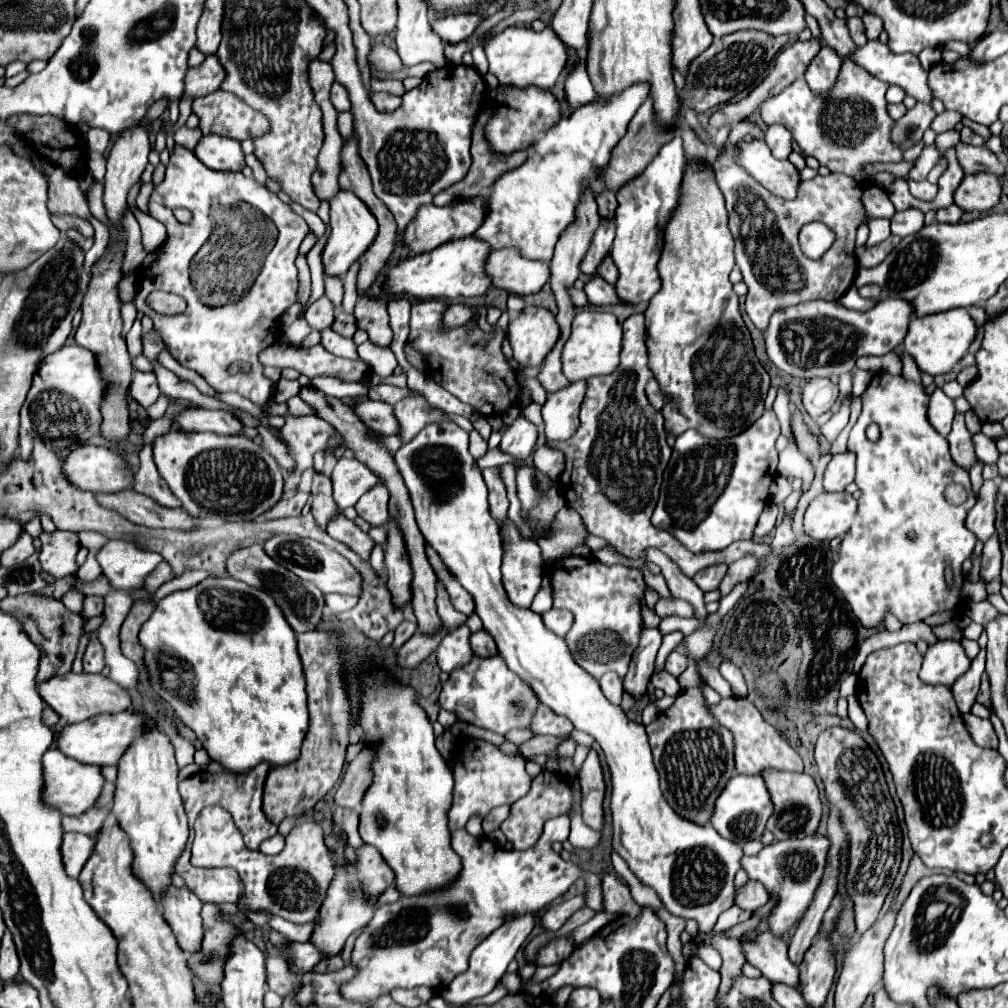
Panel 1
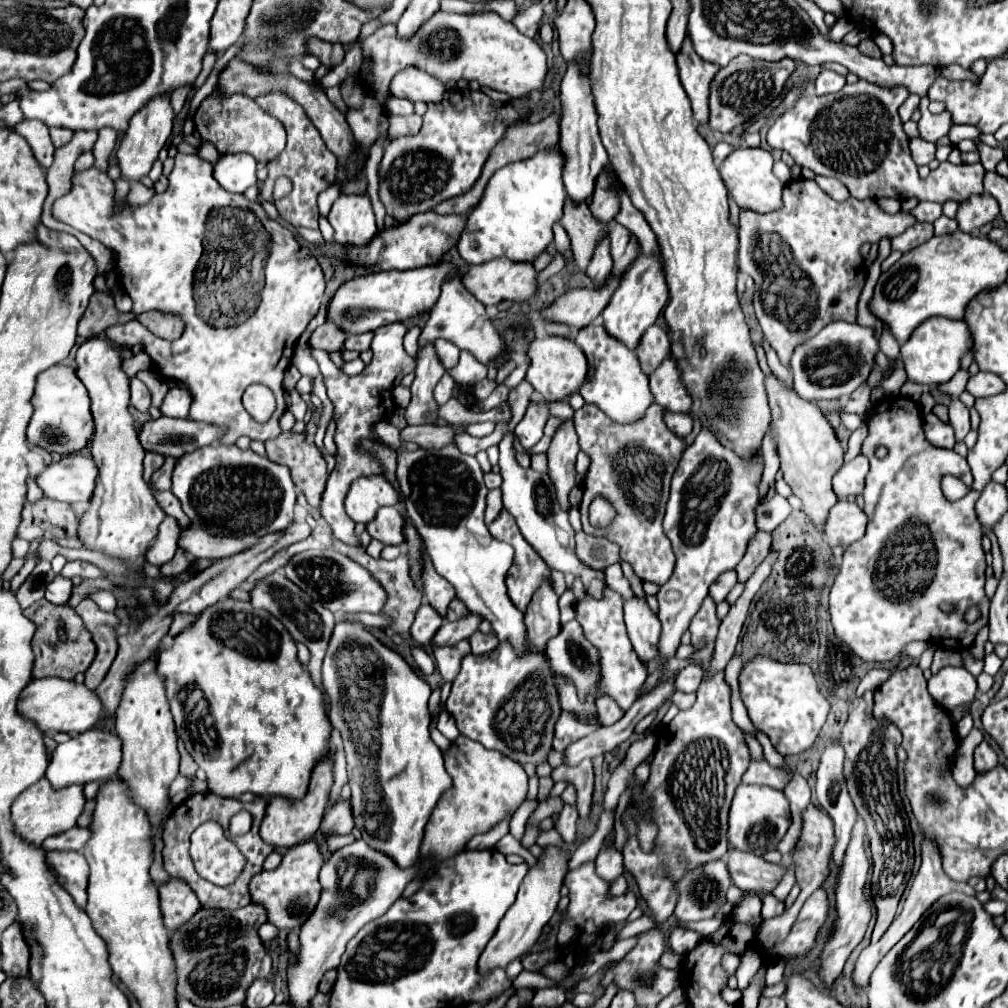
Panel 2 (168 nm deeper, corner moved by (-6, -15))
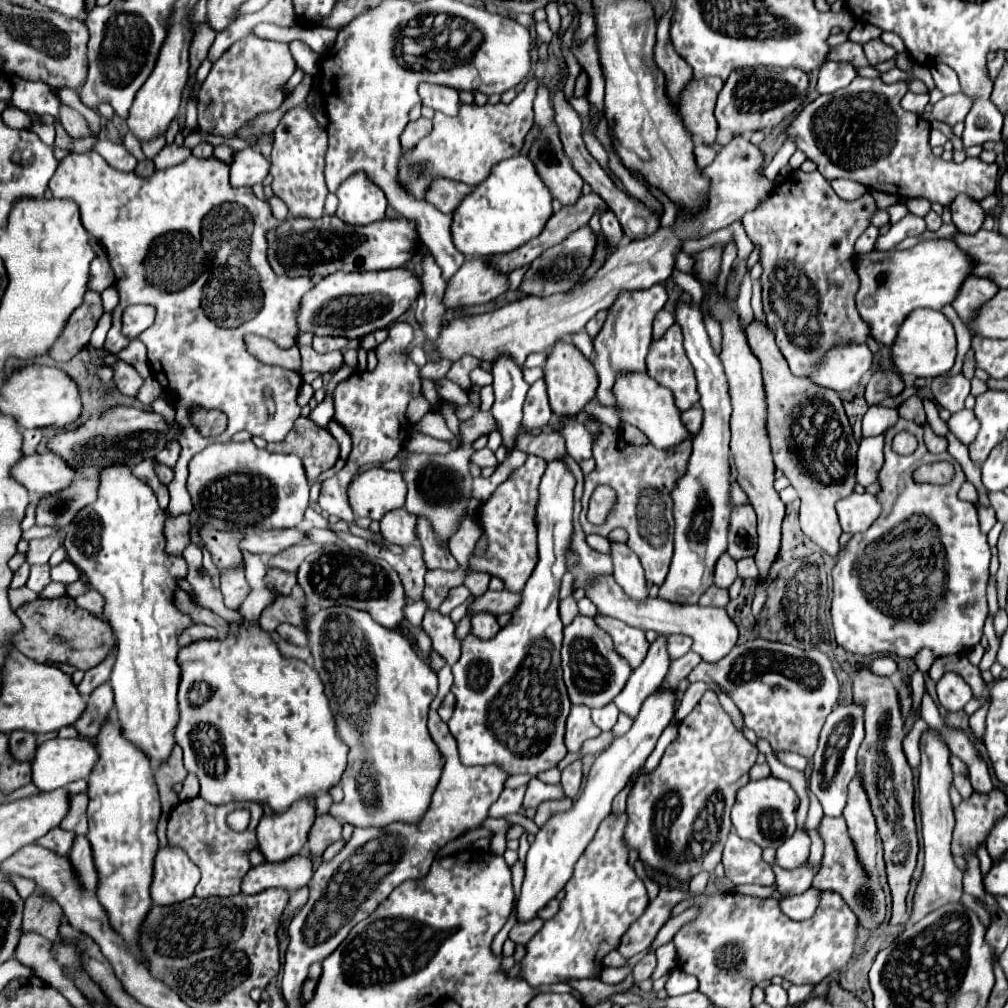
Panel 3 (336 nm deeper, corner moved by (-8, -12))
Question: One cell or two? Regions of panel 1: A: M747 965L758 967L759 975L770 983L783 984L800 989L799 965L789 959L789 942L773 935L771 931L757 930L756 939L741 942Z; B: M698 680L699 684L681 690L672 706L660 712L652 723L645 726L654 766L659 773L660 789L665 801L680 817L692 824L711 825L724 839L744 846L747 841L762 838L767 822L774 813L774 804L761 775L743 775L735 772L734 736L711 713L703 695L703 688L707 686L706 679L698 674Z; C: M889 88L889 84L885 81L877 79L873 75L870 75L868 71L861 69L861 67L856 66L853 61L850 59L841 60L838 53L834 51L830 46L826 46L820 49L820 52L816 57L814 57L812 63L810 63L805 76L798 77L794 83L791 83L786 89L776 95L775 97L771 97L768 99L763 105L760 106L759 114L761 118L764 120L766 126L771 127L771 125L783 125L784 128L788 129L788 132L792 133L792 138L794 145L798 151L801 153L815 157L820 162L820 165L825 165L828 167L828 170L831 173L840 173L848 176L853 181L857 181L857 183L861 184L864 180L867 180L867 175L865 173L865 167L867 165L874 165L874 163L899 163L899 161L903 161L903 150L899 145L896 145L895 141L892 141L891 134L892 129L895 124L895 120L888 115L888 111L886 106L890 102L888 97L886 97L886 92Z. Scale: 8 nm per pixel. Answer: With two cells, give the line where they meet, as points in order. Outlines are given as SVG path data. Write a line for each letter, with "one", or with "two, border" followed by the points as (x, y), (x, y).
A: one
B: two, border (735, 772), (725, 784), (714, 803), (713, 812), (710, 817), (711, 824)
C: two, border (842, 60), (836, 80), (827, 91), (819, 93), (812, 89), (807, 84), (805, 76)

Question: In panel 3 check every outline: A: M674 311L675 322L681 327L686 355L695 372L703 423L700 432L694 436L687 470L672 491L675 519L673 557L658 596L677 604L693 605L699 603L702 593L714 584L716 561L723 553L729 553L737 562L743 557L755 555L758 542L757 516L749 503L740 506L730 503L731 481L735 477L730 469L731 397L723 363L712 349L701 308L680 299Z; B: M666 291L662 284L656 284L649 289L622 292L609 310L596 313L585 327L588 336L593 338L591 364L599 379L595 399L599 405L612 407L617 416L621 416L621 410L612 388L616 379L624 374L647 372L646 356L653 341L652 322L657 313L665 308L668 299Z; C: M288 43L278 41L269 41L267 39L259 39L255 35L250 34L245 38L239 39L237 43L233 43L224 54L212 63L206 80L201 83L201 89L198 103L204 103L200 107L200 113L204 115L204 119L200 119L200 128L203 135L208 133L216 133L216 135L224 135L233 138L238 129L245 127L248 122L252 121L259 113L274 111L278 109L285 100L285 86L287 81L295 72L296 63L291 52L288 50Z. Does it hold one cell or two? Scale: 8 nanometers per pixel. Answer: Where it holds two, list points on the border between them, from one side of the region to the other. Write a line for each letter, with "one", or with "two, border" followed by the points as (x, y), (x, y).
A: two, border (731, 504), (730, 520), (727, 526), (727, 551)
B: two, border (609, 310), (599, 331), (593, 338)
C: one

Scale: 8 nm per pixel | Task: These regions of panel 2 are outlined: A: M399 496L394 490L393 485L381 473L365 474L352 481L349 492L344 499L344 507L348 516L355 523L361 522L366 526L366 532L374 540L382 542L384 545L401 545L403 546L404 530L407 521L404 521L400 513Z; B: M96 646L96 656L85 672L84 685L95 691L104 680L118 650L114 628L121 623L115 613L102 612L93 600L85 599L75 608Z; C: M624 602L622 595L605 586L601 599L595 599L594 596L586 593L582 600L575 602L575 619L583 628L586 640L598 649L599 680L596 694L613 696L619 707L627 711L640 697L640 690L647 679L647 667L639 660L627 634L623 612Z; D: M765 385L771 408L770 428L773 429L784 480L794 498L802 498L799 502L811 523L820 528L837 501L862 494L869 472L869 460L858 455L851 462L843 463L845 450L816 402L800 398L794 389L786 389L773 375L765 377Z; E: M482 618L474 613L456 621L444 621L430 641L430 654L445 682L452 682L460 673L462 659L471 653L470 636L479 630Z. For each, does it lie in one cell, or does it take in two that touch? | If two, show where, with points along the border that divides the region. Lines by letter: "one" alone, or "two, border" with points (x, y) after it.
A: two, border (397, 505), (380, 507), (365, 525)
B: one
C: one
D: two, border (843, 463), (830, 481), (837, 500)
E: two, border (468, 639), (462, 639), (450, 646), (435, 646), (430, 649)

